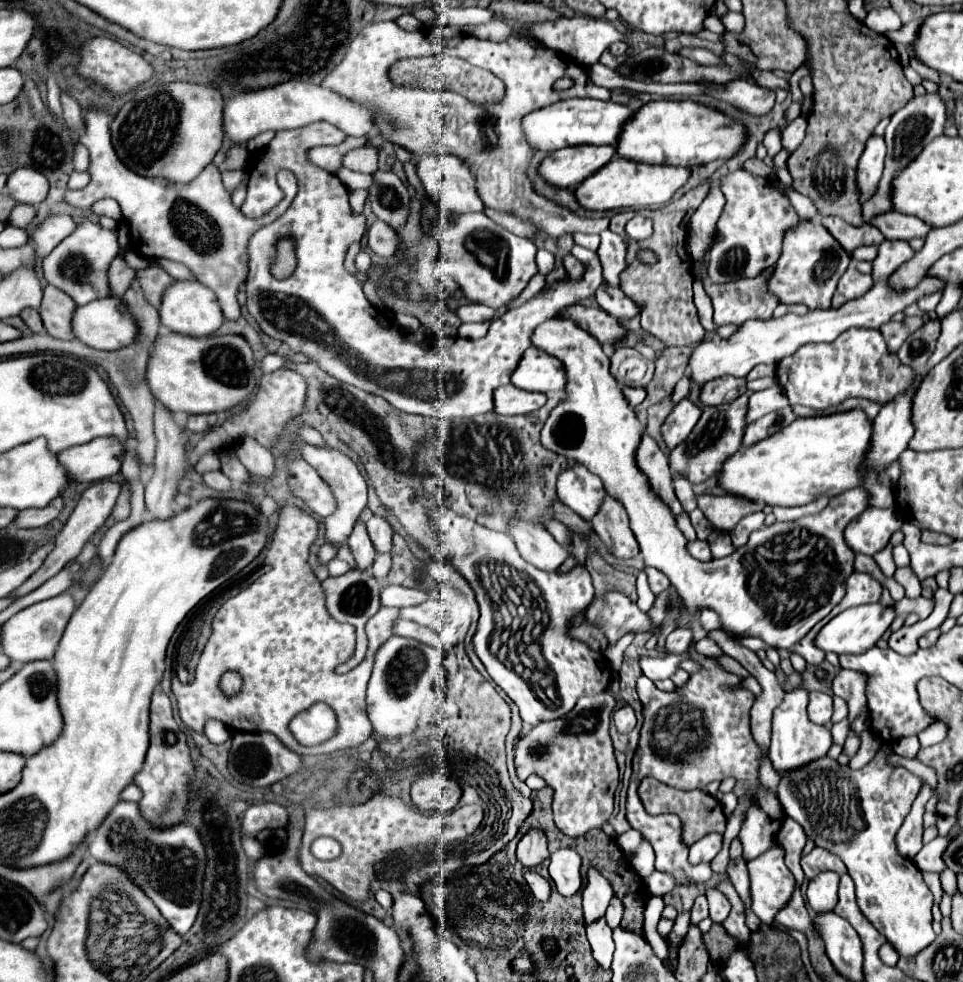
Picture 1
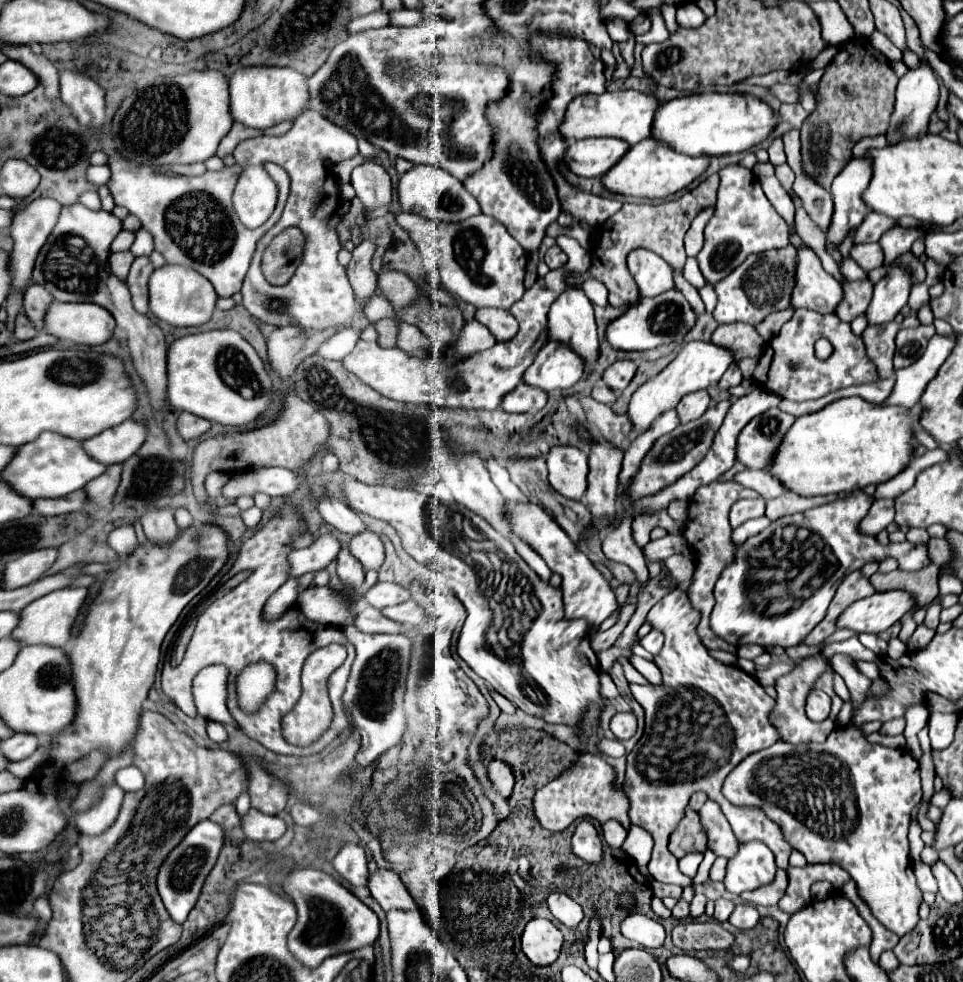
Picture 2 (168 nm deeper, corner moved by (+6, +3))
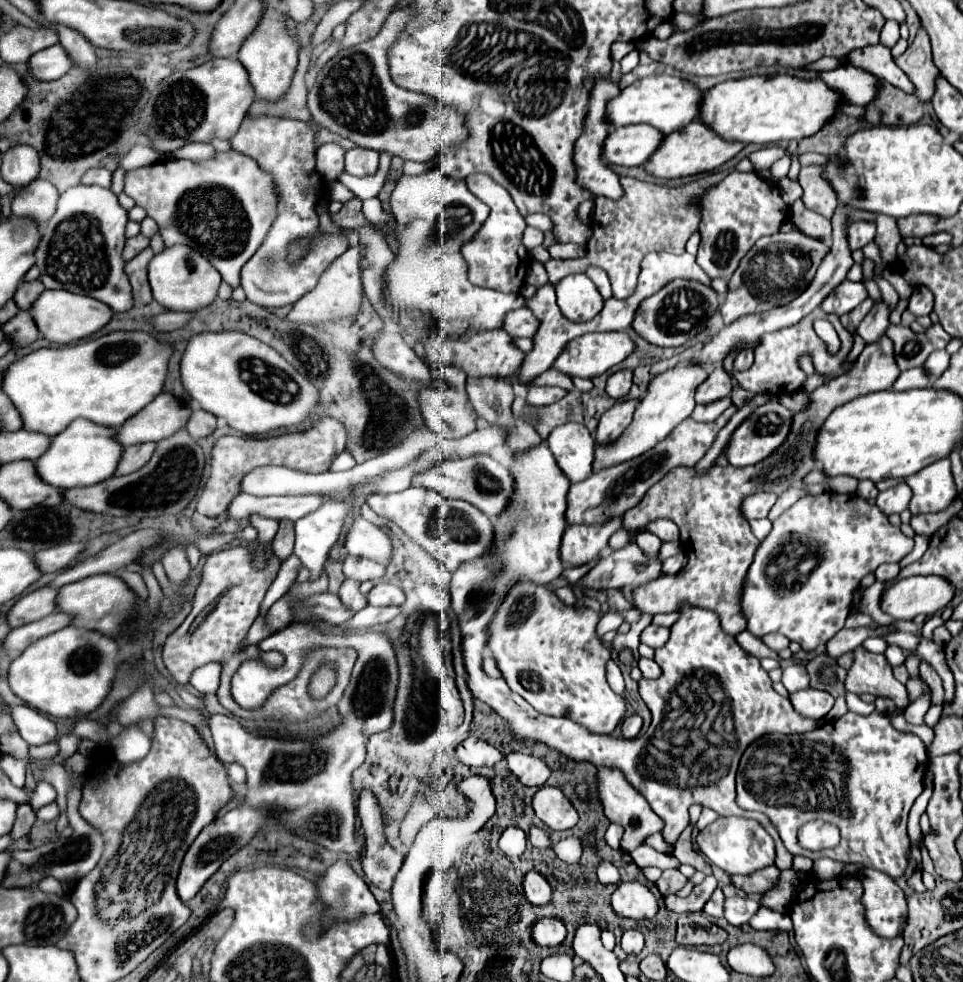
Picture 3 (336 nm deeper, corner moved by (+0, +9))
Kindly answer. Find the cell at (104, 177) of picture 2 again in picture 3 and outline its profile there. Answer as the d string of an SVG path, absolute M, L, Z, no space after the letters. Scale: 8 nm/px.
M137 144L137 146L133 146L133 150L129 150L129 154L125 158L121 158L119 168L127 172L127 170L133 170L133 168L139 168L139 166L155 164L155 162L159 162L159 158L161 158L159 152L153 152L149 146Z

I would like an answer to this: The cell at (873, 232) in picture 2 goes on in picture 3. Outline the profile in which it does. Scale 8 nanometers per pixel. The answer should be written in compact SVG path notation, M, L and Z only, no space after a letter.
M851 222L847 228L847 240L851 250L859 250L875 238L875 222Z

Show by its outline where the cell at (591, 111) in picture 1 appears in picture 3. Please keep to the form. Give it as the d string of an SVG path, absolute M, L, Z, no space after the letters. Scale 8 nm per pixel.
M649 76L637 80L635 84L621 90L615 98L607 102L605 122L609 126L629 126L629 124L649 124L657 128L661 134L671 134L685 126L687 122L697 120L697 106L701 100L701 92L691 84L675 76Z

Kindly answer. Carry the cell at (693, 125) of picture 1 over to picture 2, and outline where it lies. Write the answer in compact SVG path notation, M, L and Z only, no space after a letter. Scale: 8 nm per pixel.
M689 94L665 102L659 106L655 122L653 122L653 138L665 140L669 146L677 148L677 152L685 152L689 156L723 156L745 152L763 140L777 126L777 112L763 100L751 94Z

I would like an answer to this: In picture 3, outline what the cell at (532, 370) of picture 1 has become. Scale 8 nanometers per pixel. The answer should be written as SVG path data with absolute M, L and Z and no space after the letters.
M625 332L583 334L563 348L553 368L571 378L595 378L625 360L631 352L633 342Z

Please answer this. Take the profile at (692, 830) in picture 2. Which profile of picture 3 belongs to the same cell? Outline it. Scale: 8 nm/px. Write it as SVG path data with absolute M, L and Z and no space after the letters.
M689 824L679 840L675 842L675 858L681 862L681 864L691 864L695 870L701 870L705 874L711 874L711 864L705 860L705 856L697 850L695 842L693 842L693 832L695 832L695 824Z

